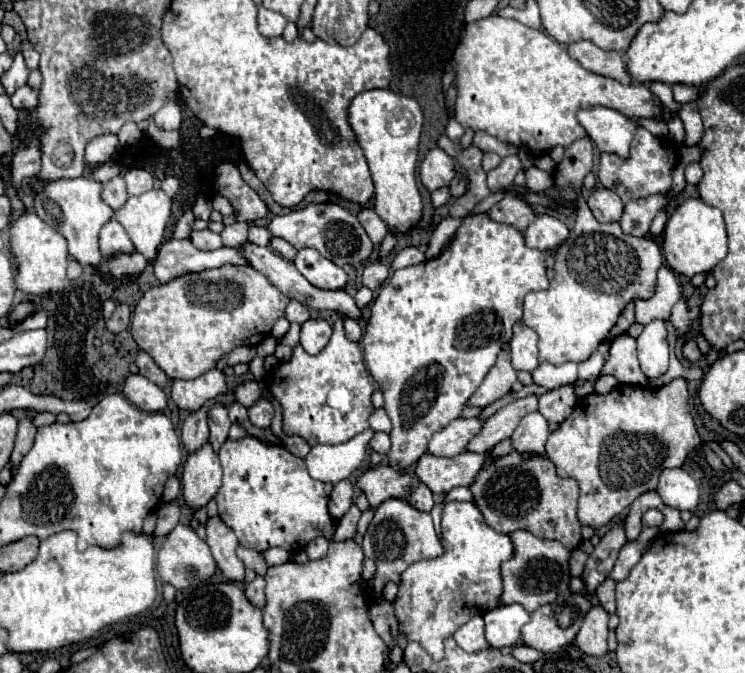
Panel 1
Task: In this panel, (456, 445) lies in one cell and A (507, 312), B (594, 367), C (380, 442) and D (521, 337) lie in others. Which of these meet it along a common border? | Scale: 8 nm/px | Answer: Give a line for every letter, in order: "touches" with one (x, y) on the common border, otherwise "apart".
A: touches (438, 431)
B: apart
C: apart
D: apart

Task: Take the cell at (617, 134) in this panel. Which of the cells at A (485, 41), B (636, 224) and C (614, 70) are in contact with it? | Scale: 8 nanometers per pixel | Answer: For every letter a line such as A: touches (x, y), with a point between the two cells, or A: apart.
A: touches (608, 107)
B: apart
C: apart

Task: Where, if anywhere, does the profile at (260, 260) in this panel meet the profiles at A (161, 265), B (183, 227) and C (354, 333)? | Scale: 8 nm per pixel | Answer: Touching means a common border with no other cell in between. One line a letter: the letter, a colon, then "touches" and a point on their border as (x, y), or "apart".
A: touches (244, 255)
B: apart
C: touches (352, 318)

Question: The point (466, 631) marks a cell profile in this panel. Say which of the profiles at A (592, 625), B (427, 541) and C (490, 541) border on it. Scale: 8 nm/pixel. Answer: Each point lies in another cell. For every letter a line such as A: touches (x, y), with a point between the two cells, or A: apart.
A: apart
B: apart
C: touches (466, 622)

